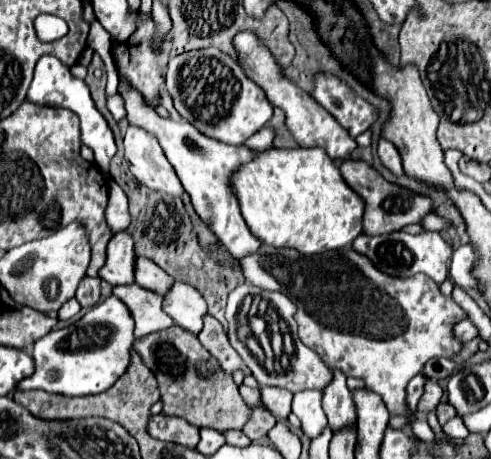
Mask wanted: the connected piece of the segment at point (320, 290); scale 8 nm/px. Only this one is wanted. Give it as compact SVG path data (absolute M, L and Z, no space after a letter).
M268 244L248 258L242 258L244 278L264 290L278 290L288 294L296 302L296 322L300 340L314 350L322 362L334 370L338 368L346 376L356 376L366 382L366 388L380 394L390 416L406 416L408 422L402 428L410 438L416 438L412 424L416 422L414 412L406 404L406 386L408 382L422 372L424 364L432 358L452 358L460 350L460 342L452 338L454 322L466 318L466 312L450 298L444 296L436 282L426 278L426 274L416 274L412 278L396 278L382 274L370 258L358 254L352 246L340 250L330 250L324 254L304 256L292 248L272 248Z

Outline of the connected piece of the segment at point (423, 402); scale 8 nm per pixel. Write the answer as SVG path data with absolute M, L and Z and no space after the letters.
M428 380L426 386L424 386L424 394L422 394L420 402L418 402L418 410L420 410L420 412L426 412L426 414L432 412L432 410L436 410L440 398L442 398L442 388L440 388L440 384L434 382L434 380Z

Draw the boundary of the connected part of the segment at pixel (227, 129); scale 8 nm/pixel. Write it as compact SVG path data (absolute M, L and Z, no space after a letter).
M216 48L192 50L170 58L166 88L182 118L196 126L204 136L224 144L242 144L272 118L272 104L266 98L266 92L252 82L228 54Z

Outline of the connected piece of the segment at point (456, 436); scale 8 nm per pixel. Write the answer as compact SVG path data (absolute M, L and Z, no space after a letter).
M460 416L450 418L450 420L442 426L442 430L444 430L444 434L446 434L448 438L452 438L452 440L464 440L464 438L470 434Z

